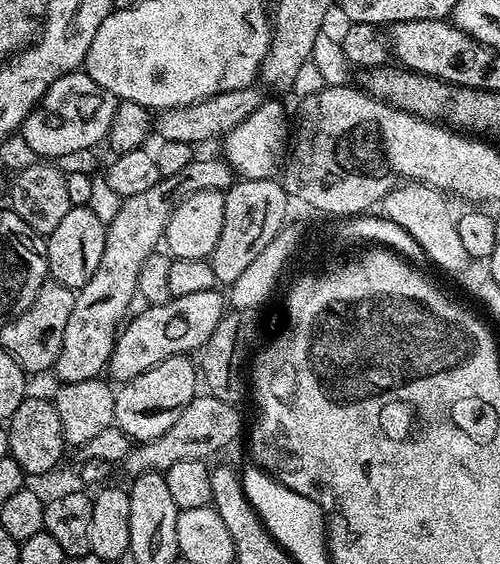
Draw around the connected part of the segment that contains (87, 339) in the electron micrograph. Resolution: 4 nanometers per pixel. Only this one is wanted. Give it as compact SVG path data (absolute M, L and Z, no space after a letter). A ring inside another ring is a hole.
M220 156L199 157L194 158L178 174L161 178L157 184L150 186L150 190L142 190L142 194L126 196L119 201L120 209L113 214L112 221L107 221L104 230L106 246L102 250L102 262L98 262L98 270L94 270L90 282L76 292L74 310L66 321L66 334L62 334L64 345L54 365L57 381L69 384L95 380L107 369L117 335L129 315L128 307L132 299L135 301L138 296L138 270L142 268L142 262L146 262L146 258L161 247L168 219L178 203L178 197L202 190L224 192L233 183L234 173L227 160Z

